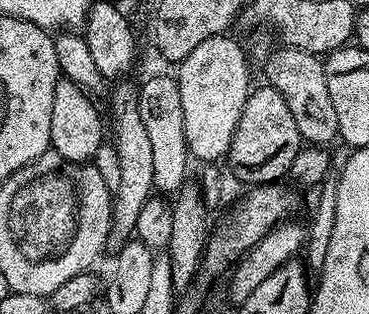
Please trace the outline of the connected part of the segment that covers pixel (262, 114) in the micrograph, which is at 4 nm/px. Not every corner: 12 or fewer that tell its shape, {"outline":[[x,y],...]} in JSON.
{"outline":[[254,88],[227,154],[246,186],[280,182],[303,148],[287,99]]}

